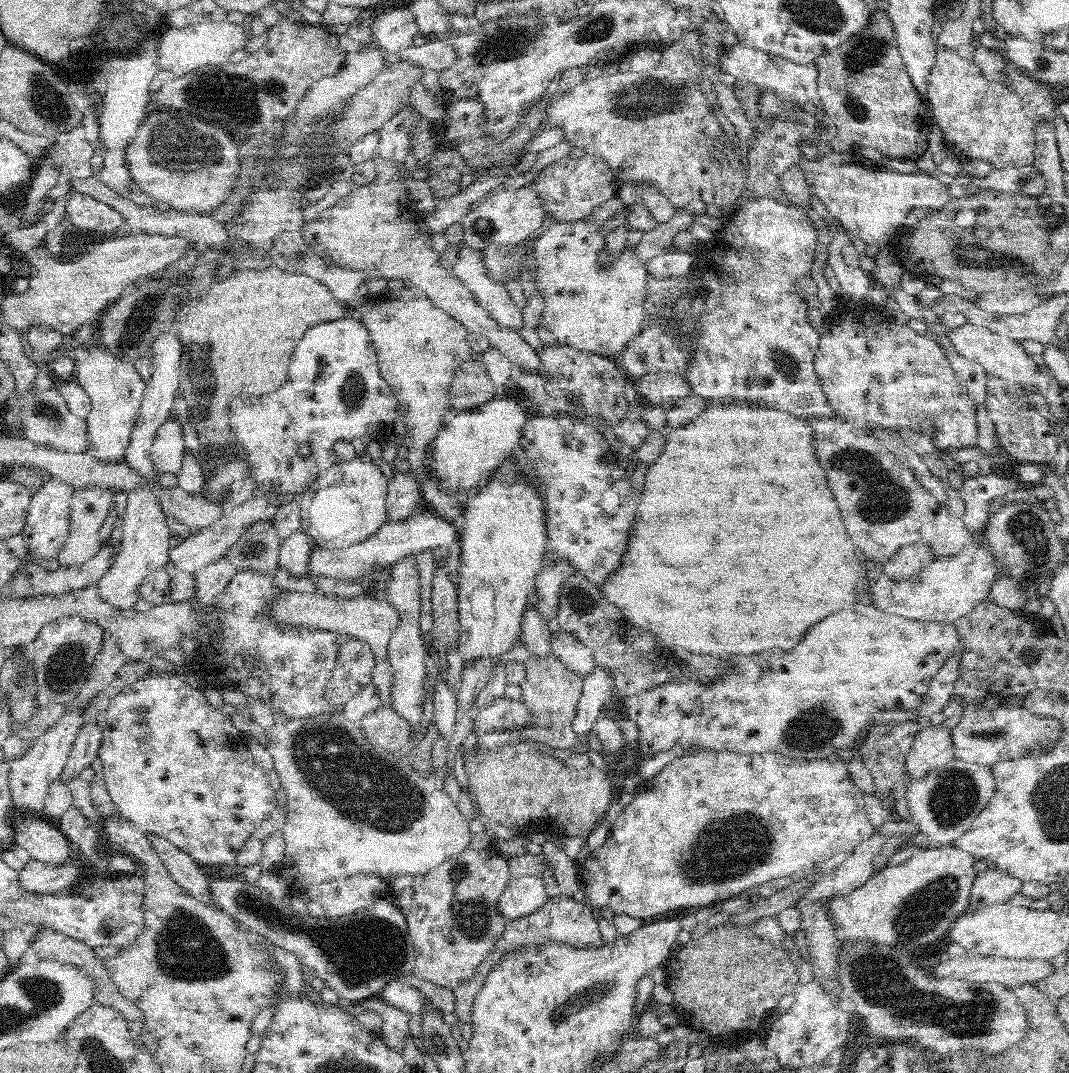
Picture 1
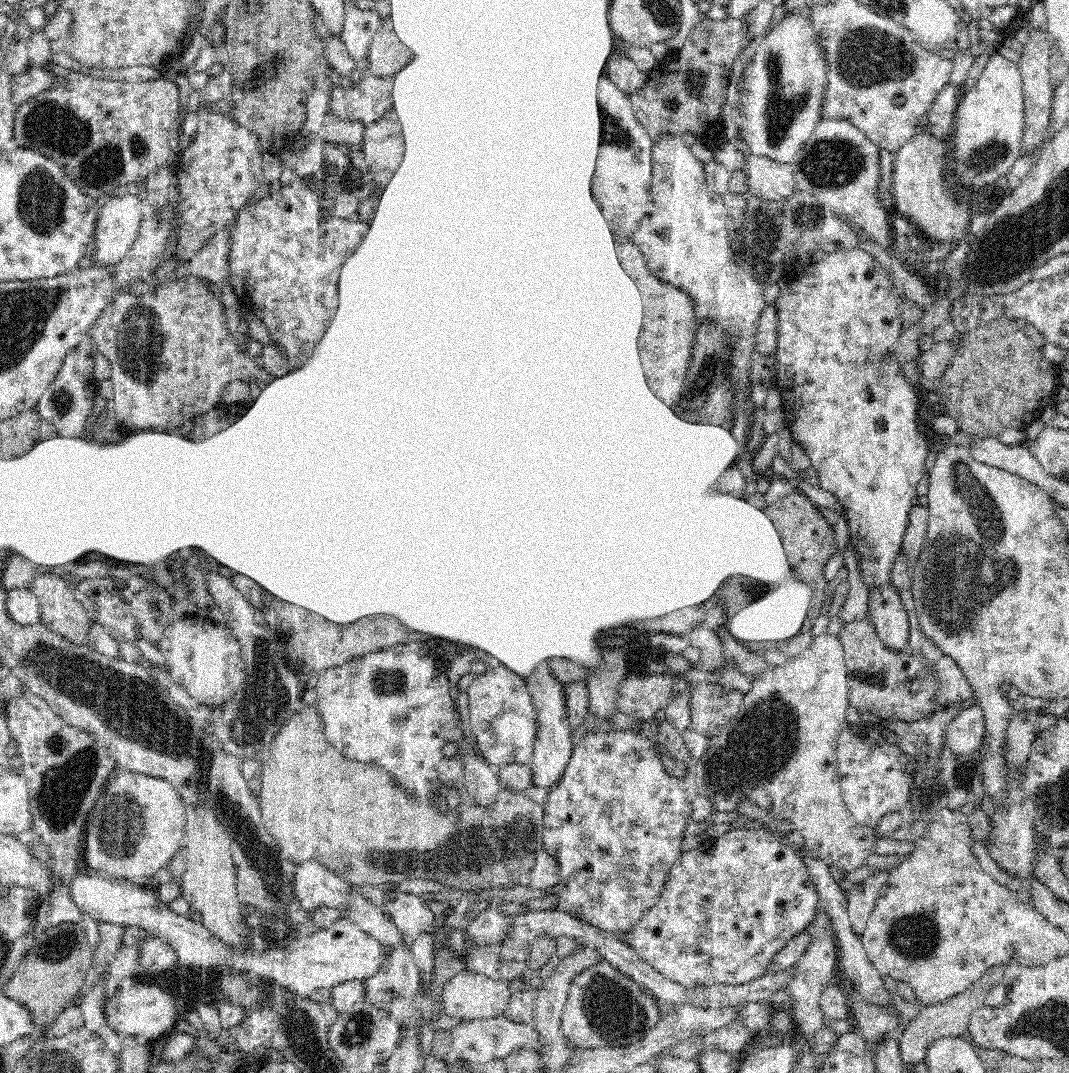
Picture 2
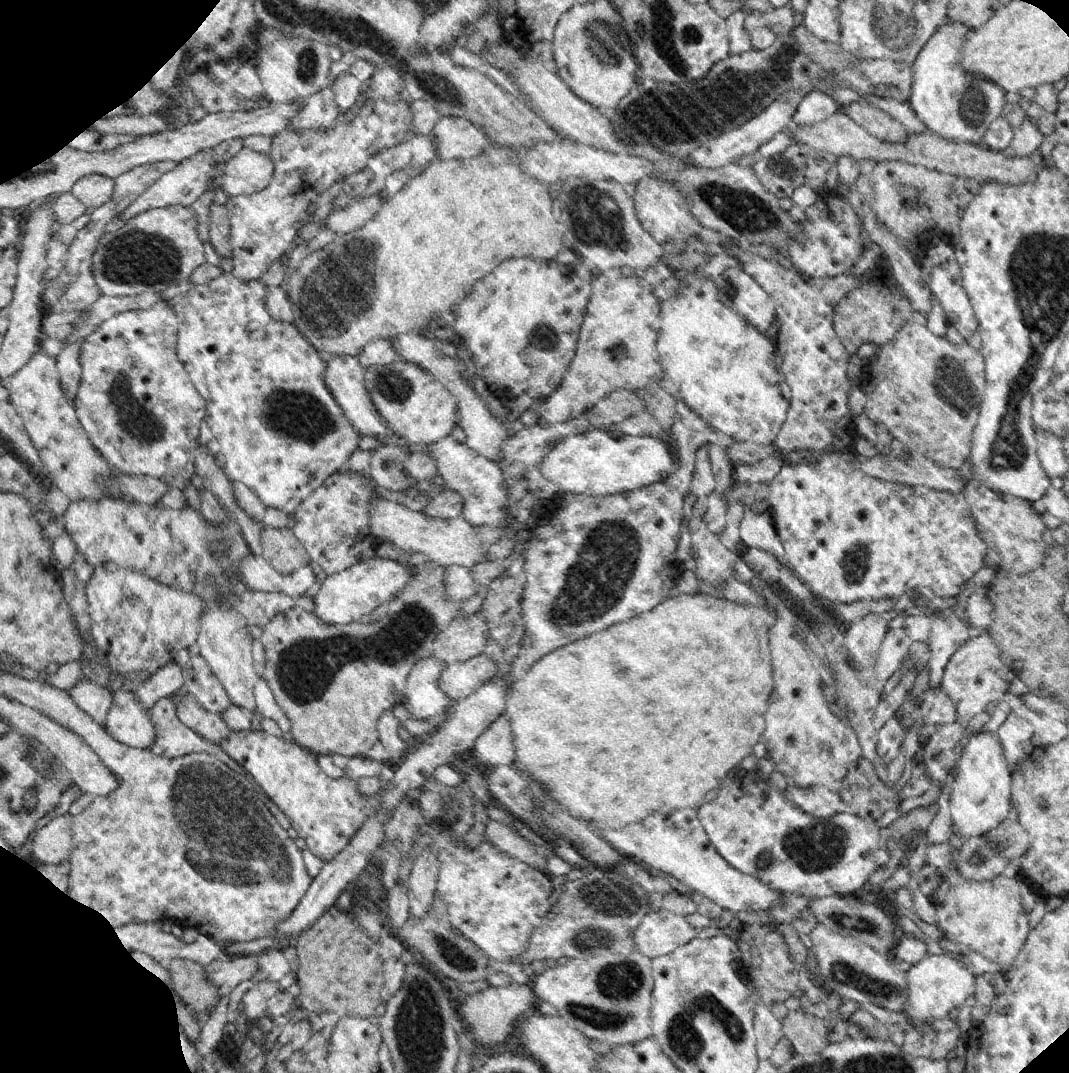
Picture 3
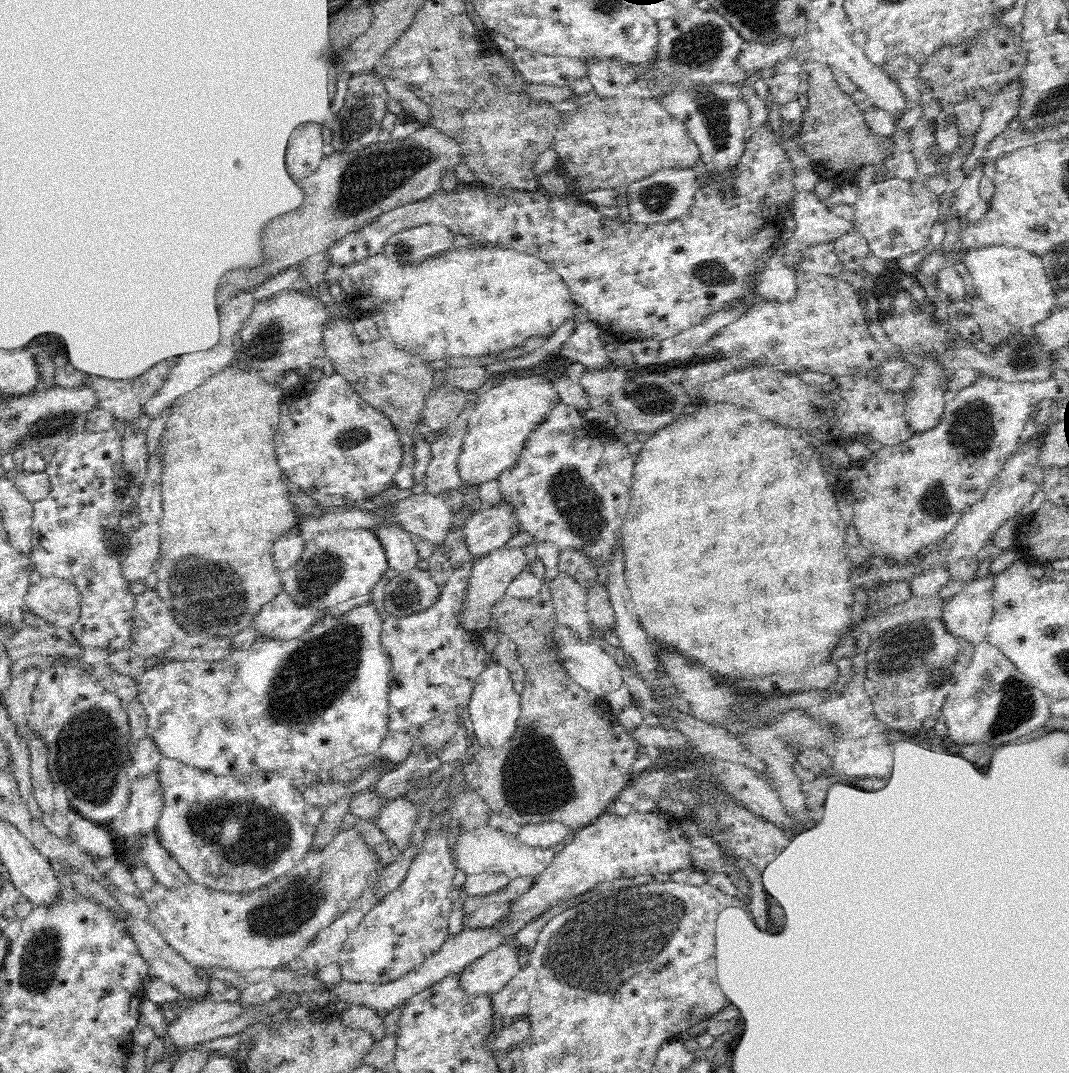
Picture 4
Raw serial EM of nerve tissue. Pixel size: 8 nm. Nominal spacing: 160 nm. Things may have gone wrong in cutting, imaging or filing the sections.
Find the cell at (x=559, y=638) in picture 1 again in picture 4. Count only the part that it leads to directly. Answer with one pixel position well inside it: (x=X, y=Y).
(x=569, y=598)

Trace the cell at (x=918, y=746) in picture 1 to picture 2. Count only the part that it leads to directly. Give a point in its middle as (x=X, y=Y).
(x=768, y=178)

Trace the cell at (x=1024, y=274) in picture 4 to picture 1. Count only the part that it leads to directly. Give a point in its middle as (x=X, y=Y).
(x=1001, y=356)

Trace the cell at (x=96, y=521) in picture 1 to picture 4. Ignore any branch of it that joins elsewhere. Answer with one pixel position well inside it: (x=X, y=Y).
(x=56, y=601)

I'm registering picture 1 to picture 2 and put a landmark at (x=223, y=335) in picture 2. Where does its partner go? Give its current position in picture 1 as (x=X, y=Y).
(x=690, y=184)

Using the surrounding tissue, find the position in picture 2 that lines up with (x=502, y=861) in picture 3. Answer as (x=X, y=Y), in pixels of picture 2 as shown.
(x=797, y=327)

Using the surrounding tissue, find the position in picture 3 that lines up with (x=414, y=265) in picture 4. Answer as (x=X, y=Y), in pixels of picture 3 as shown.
(x=724, y=298)

